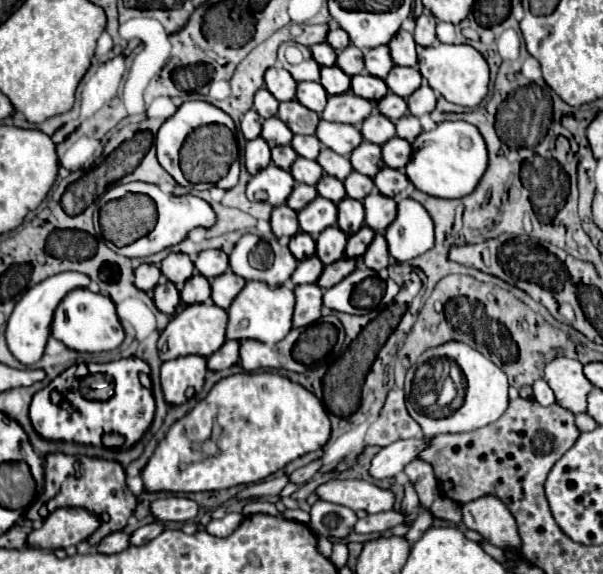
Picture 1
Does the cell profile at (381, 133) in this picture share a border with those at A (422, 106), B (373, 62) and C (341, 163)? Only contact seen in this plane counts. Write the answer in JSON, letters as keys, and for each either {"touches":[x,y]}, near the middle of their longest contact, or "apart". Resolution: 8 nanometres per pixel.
{"A":"apart","B":"apart","C":"apart"}

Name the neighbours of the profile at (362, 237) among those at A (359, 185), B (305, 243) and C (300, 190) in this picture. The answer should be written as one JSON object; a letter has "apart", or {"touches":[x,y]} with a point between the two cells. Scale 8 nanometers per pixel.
{"A":"apart","B":"apart","C":"apart"}

